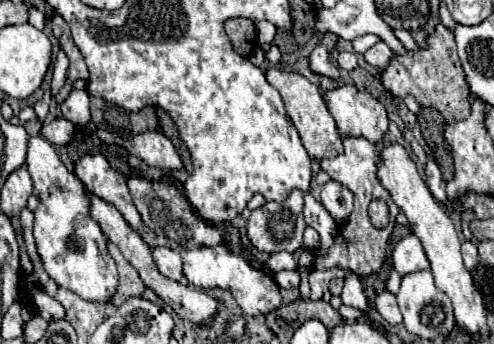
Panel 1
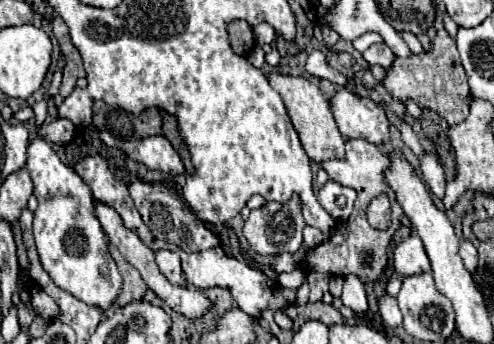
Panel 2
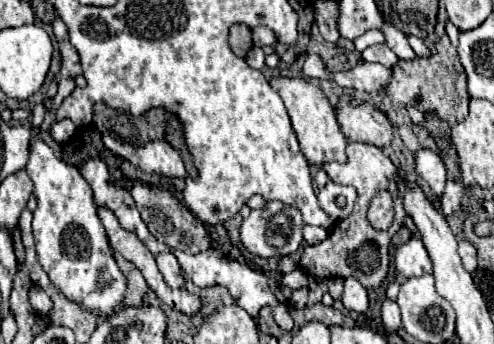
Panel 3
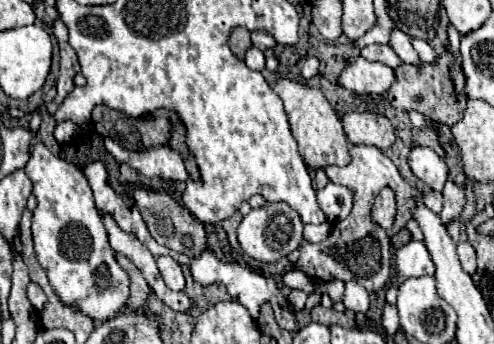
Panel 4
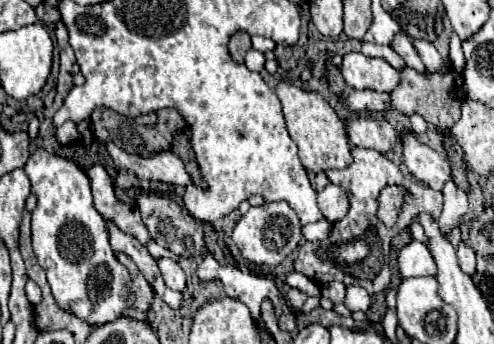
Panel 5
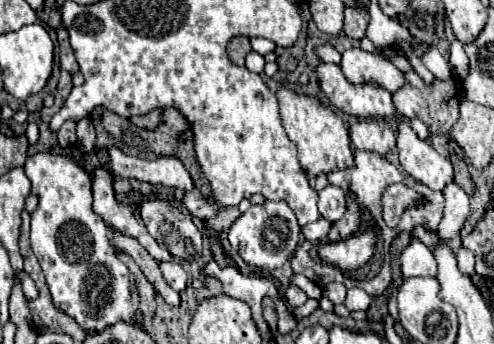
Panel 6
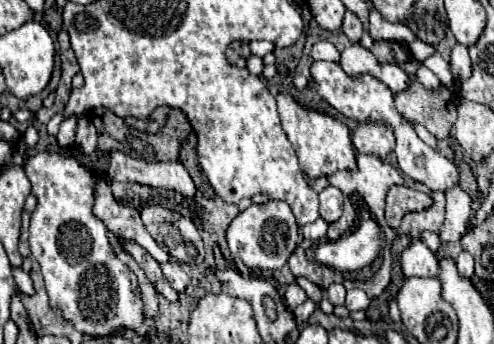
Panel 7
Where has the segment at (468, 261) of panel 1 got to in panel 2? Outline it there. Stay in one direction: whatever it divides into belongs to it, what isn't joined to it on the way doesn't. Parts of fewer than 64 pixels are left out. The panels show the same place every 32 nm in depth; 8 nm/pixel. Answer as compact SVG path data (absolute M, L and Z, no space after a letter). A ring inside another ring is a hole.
M462 240L460 242L460 256L464 260L464 266L468 272L474 272L476 270L476 264L478 264L478 252L476 252L476 246L468 240Z

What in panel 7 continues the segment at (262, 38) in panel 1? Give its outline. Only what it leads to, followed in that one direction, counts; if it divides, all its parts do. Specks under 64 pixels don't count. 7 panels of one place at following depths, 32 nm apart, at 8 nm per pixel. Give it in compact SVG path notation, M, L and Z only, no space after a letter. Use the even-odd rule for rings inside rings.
M254 40L254 42L250 42L250 52L254 56L258 56L258 58L270 54L272 50L274 50L274 44L272 42L266 42L266 40Z

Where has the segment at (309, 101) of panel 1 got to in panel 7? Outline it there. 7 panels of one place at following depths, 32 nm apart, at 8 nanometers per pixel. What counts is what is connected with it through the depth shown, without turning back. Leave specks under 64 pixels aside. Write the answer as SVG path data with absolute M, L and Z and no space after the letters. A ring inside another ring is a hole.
M278 94L278 114L282 120L282 128L296 150L300 168L308 178L330 176L332 172L338 170L356 170L356 152L346 124L342 124L340 120L328 114L320 114L316 110L304 108L294 98L284 94Z

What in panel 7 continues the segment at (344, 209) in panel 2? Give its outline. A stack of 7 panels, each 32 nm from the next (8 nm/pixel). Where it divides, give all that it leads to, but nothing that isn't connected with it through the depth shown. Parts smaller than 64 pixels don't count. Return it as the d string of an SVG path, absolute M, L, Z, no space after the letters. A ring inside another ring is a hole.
M328 186L320 192L320 218L334 222L342 216L342 192L334 186Z

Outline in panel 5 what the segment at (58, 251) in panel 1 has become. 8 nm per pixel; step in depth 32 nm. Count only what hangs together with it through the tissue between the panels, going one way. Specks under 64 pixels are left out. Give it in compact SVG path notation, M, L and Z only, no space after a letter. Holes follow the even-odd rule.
M38 148L26 162L24 172L32 182L32 194L38 198L38 206L32 212L32 248L38 258L38 264L44 268L48 284L52 288L52 296L60 308L80 316L88 326L98 328L120 316L128 316L128 310L134 306L134 296L130 298L132 278L114 254L108 244L108 230L102 216L92 206L90 180L82 168L78 168L72 160L60 158Z

